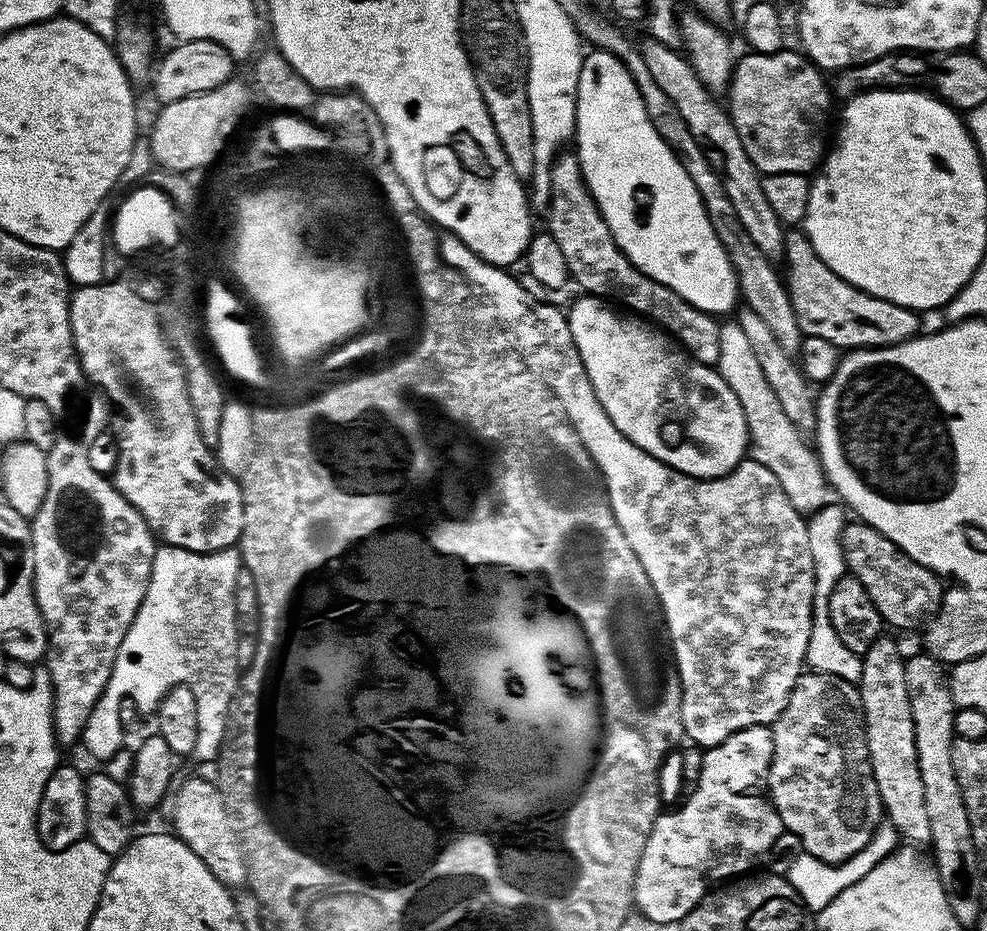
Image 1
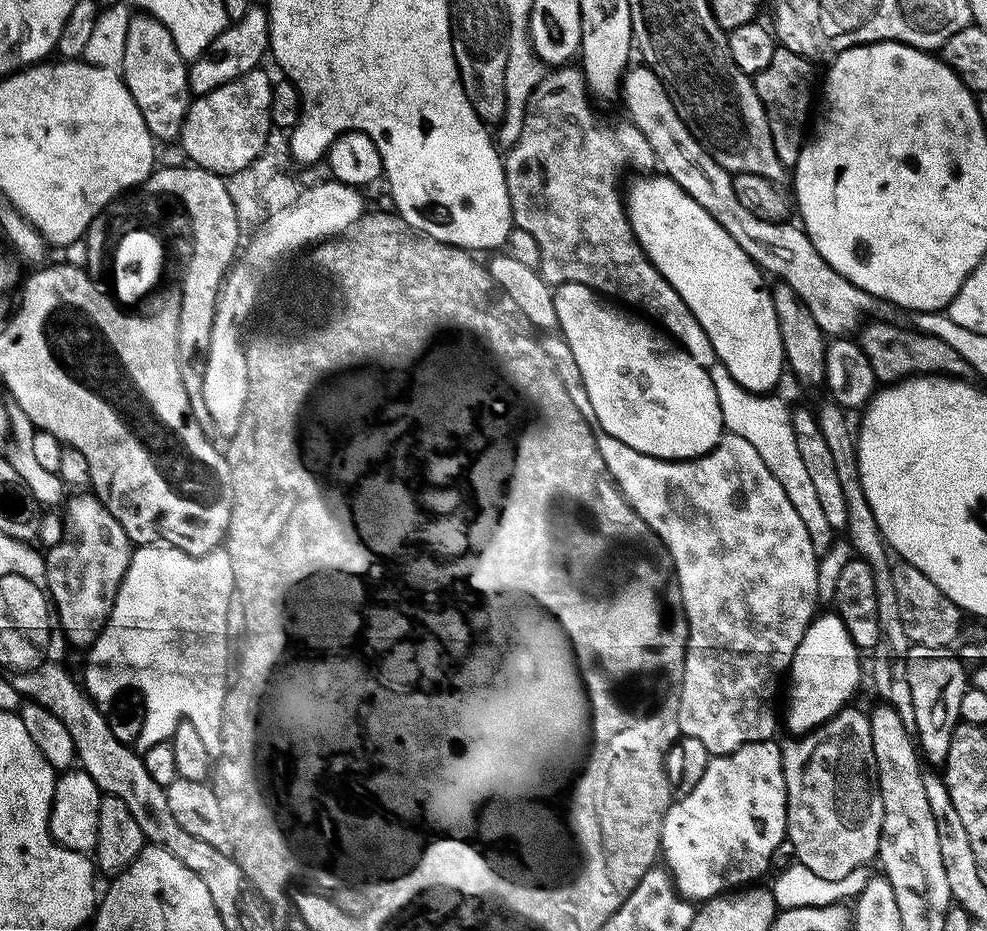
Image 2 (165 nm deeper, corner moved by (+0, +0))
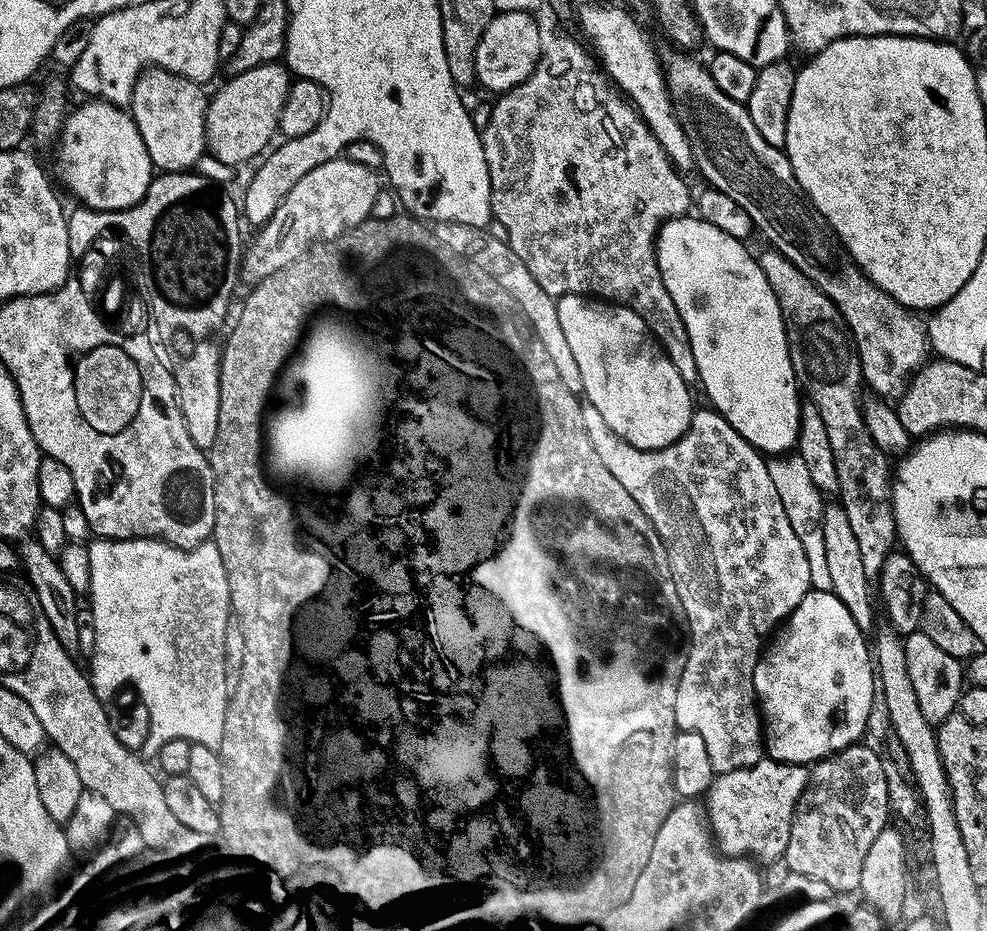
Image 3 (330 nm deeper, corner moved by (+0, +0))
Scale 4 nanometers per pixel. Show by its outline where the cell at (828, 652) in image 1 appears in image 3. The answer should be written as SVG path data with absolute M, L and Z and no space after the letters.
M784 454L779 458L768 460L770 482L774 482L774 490L778 490L778 498L782 498L782 510L786 510L786 518L790 518L790 526L794 526L794 534L798 534L798 542L802 542L802 550L806 550L806 558L810 562L810 582L818 592L831 592L830 573L826 567L826 545L822 543L822 514L825 497L814 486L806 467L806 462L798 454Z

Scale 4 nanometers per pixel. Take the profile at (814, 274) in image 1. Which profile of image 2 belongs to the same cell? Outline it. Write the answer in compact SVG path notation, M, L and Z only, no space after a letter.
M876 320L873 324L865 323L858 332L858 343L861 350L870 358L877 381L887 386L898 380L906 380L909 376L954 376L964 378L969 375L968 363L942 338L934 338L925 332L918 332L911 326L903 328L900 324L887 324L884 320Z

